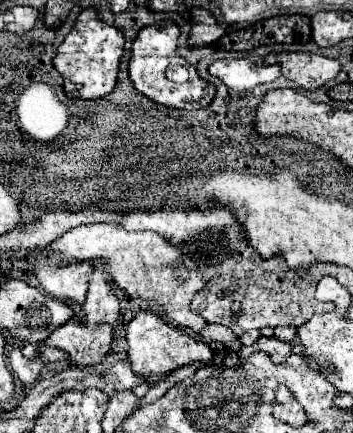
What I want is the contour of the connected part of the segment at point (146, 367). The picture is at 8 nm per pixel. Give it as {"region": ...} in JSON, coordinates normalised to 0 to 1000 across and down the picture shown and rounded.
{"region":[[[397,718],[363,746],[357,783],[363,783],[363,834],[374,838],[374,857],[402,866],[425,885],[453,880],[499,848],[516,848],[544,834],[595,834],[606,824],[606,811],[578,788],[561,788],[544,774],[521,769],[510,755],[470,746],[453,727],[431,718]]]}

